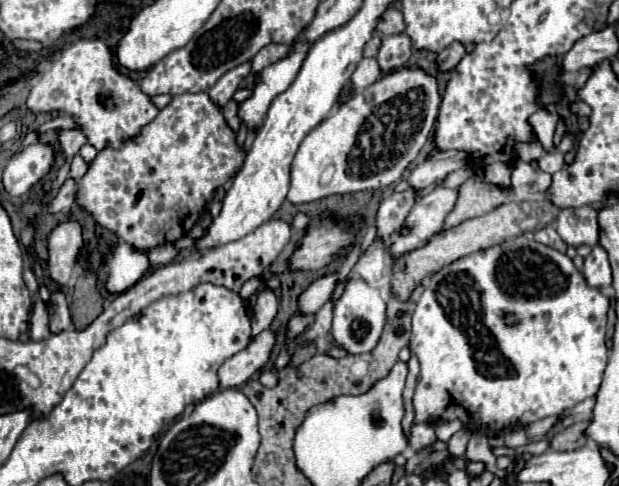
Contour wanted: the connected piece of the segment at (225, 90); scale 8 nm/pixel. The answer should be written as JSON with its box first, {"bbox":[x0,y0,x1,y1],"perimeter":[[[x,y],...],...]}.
{"bbox":[208,62,250,108],"perimeter":[[[244,62],[244,64],[236,66],[236,68],[228,70],[228,72],[216,82],[216,86],[212,86],[210,92],[208,92],[210,98],[214,100],[214,104],[218,104],[220,108],[226,106],[226,102],[234,96],[238,84],[240,84],[248,74],[250,74],[250,62]]]}

